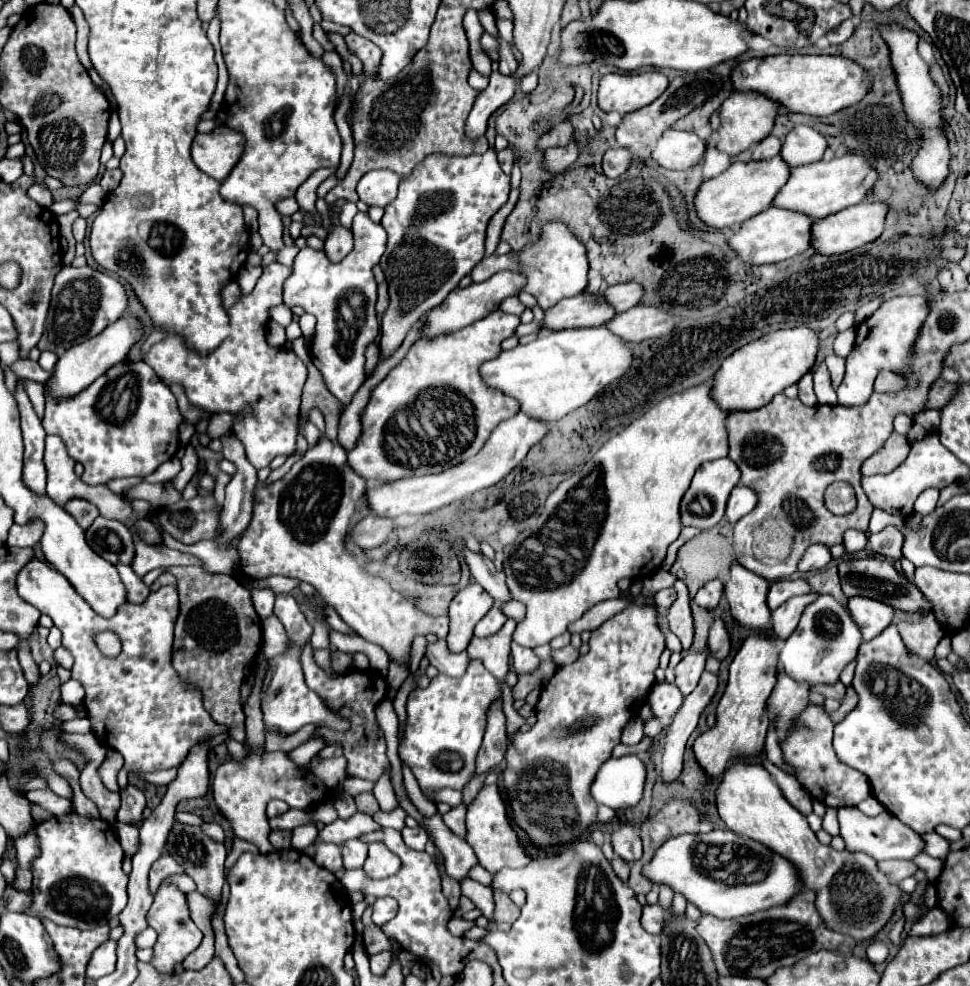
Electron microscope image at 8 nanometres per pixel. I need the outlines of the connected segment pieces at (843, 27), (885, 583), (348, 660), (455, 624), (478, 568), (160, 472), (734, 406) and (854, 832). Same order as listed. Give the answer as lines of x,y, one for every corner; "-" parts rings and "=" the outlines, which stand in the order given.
848,19
846,23
840,23
836,29
832,29
832,31
826,35
826,39
828,39
830,45
840,45
840,43
844,43
852,33
854,33
854,23
=
868,557
868,559
856,559
856,561
842,561
838,565
840,569
840,581
842,581
842,591
846,597
852,595
860,595
860,597
870,597
870,599
878,599
894,609
906,611
906,613
920,613
924,611
932,611
932,603
928,599
924,599
924,595
918,591
918,587
914,583
910,583
902,573
898,573
898,569
888,561
888,559
878,559
878,557
=
338,653
340,655
331,655
332,668
338,673
347,672
352,665
352,654
351,653
=
478,583
462,589
450,605
450,633
446,637
450,651
464,651
474,635
476,623
492,609
494,599
=
462,549
466,565
470,567
472,577
496,599
496,601
510,601
510,593
506,587
506,577
502,571
496,571
494,563
484,557
482,553
472,553
470,549
=
174,457
174,459
170,459
170,461
162,463
162,465
156,469
156,473
144,477
144,481
146,481
146,483
170,483
178,473
180,473
180,459
=
794,327
768,333
746,343
724,359
712,383
712,397
728,411
752,411
770,403
776,393
798,383
814,365
818,353
818,333
808,327
=
842,807
838,809
838,823
840,823
840,837
844,839
846,851
860,851
870,855
876,861
884,859
914,859
922,851
922,837
914,833
910,827
906,827
902,821
898,821
894,815
888,811
868,817
862,815
856,807

